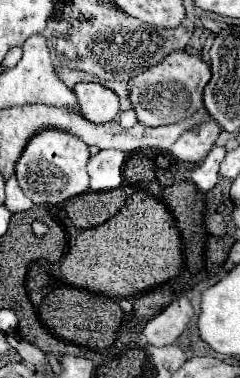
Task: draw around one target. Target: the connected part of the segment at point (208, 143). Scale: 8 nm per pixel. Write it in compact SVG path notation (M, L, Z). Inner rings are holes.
M208 115L208 121L204 125L196 125L196 129L184 131L170 151L180 161L200 163L216 143L220 131L220 125L216 125L216 121L212 121Z

